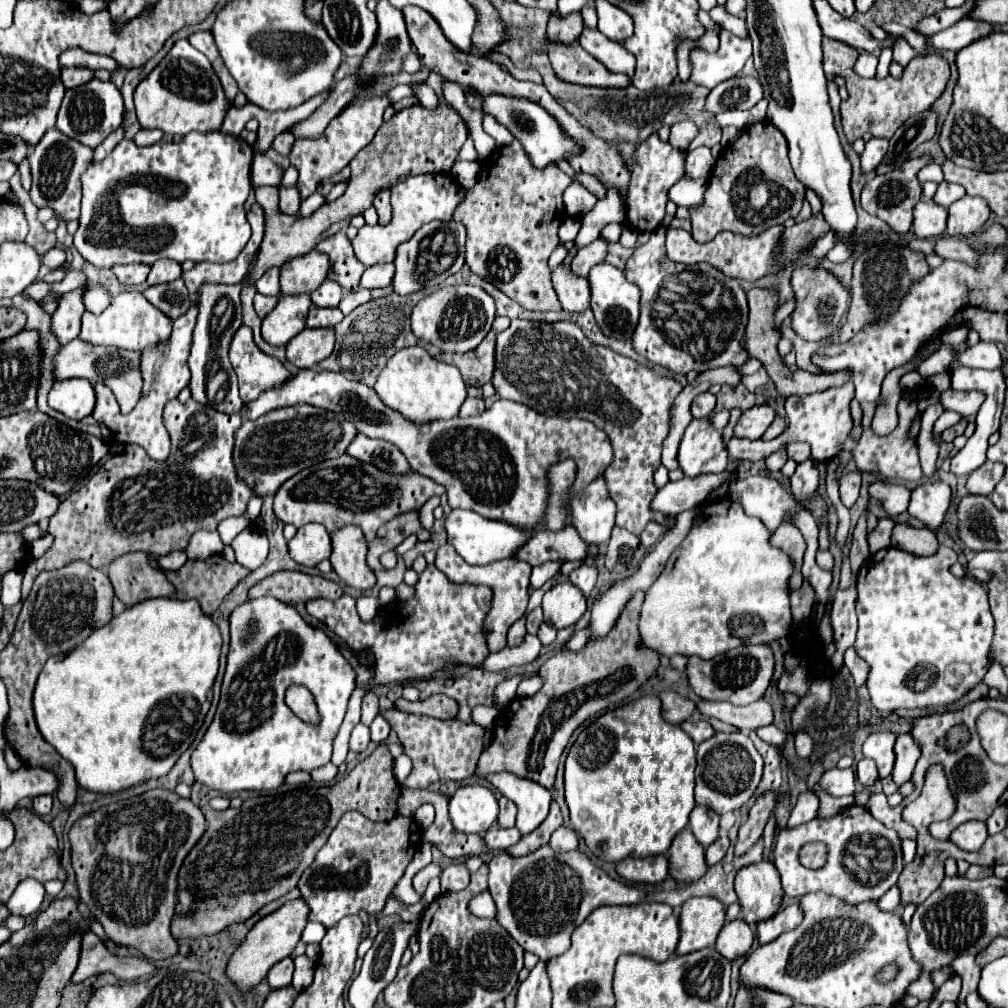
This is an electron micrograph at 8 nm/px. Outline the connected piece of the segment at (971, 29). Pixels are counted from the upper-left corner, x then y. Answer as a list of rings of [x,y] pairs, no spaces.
[[[963,19],[957,21],[953,27],[947,27],[931,37],[927,37],[927,53],[931,51],[949,51],[949,49],[961,49],[967,43],[973,43],[975,39],[987,35],[993,27],[981,21]]]

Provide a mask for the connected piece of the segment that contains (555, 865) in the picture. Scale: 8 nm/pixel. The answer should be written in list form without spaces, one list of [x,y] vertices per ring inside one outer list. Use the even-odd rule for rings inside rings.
[[[549,845],[525,857],[513,857],[505,851],[497,853],[489,861],[489,893],[497,905],[497,921],[525,951],[535,953],[541,961],[549,961],[549,957],[569,949],[571,931],[593,909],[603,905],[631,905],[645,899],[645,891],[611,879],[585,853],[569,851],[557,855]]]

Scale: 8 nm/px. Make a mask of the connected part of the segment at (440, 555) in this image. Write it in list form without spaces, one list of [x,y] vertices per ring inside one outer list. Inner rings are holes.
[[[445,543],[437,549],[437,559],[435,559],[437,569],[441,569],[451,583],[463,585],[485,585],[493,591],[491,597],[491,607],[485,615],[485,623],[483,623],[483,635],[487,641],[487,647],[491,653],[501,651],[507,645],[507,631],[509,627],[519,621],[527,609],[527,601],[529,601],[529,575],[531,575],[531,565],[517,561],[517,559],[501,559],[497,563],[487,563],[487,565],[469,565],[467,561],[463,561],[453,545]]]

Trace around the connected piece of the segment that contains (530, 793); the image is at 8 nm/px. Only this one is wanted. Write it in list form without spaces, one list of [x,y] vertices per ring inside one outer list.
[[[509,771],[491,775],[489,783],[517,805],[517,829],[521,831],[521,835],[531,833],[543,823],[551,803],[549,789]]]

